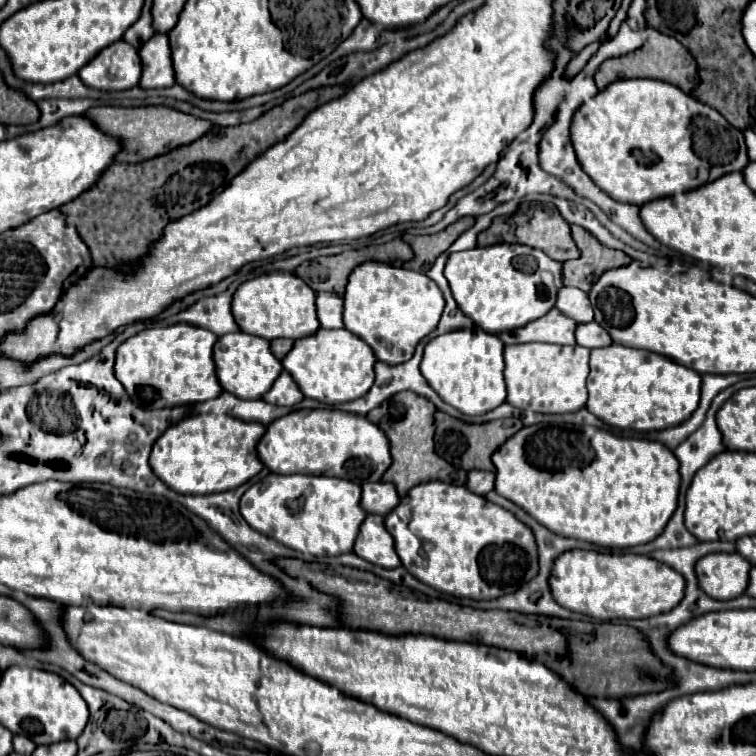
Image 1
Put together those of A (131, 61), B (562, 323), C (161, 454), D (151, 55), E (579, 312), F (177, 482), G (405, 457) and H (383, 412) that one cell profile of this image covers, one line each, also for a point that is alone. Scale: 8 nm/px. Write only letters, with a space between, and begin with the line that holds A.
A
B
C F
D
E
G H

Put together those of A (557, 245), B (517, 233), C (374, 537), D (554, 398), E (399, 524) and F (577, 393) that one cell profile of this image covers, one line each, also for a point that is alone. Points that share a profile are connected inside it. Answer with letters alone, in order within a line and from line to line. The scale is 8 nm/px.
A B
C
D F
E

